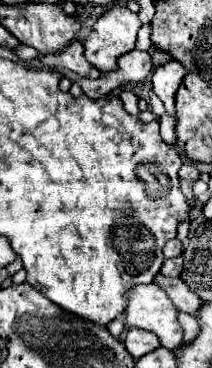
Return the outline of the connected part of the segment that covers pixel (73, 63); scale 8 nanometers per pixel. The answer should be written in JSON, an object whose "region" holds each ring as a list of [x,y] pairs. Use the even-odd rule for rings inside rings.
{"region":[[[77,40],[73,44],[67,44],[65,50],[59,54],[47,54],[45,58],[41,58],[41,62],[51,68],[67,68],[67,70],[71,70],[79,76],[85,76],[85,78],[99,78],[101,76],[101,72],[97,72],[97,68],[93,68],[85,60],[83,44]]]}

